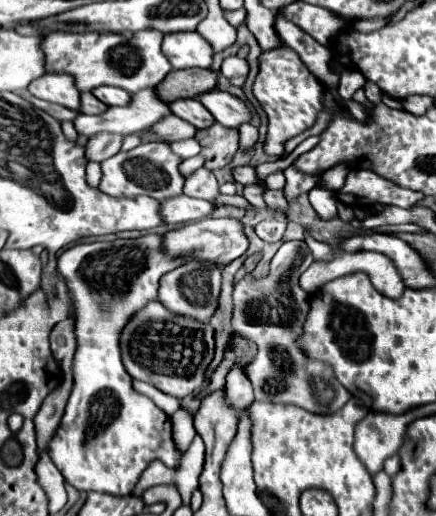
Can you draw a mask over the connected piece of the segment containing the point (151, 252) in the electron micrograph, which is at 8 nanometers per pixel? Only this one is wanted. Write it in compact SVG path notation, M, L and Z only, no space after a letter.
M145 235L137 239L117 239L103 243L77 243L65 249L57 259L57 273L65 279L71 297L71 313L75 315L77 351L73 357L73 389L61 417L61 423L47 443L49 457L63 475L63 479L78 491L97 491L116 496L130 495L140 475L151 463L161 461L177 467L181 453L175 447L171 433L171 419L145 395L133 389L133 379L121 363L119 337L137 309L149 301L157 301L159 279L185 263L185 259L171 257L161 247L161 235Z

